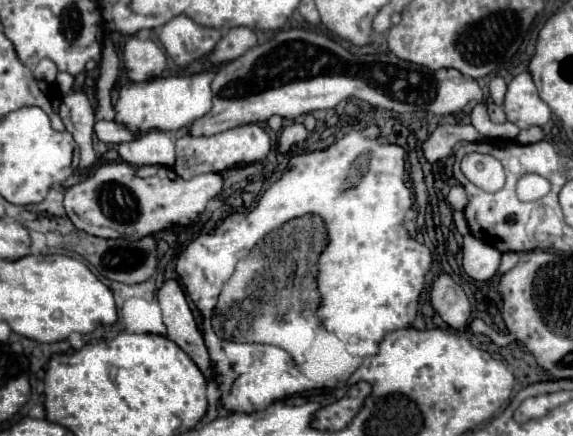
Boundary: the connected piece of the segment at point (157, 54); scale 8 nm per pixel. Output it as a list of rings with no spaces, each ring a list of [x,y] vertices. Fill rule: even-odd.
[[[130,37],[124,45],[124,63],[132,81],[148,81],[162,75],[166,69],[166,55],[154,41]]]

